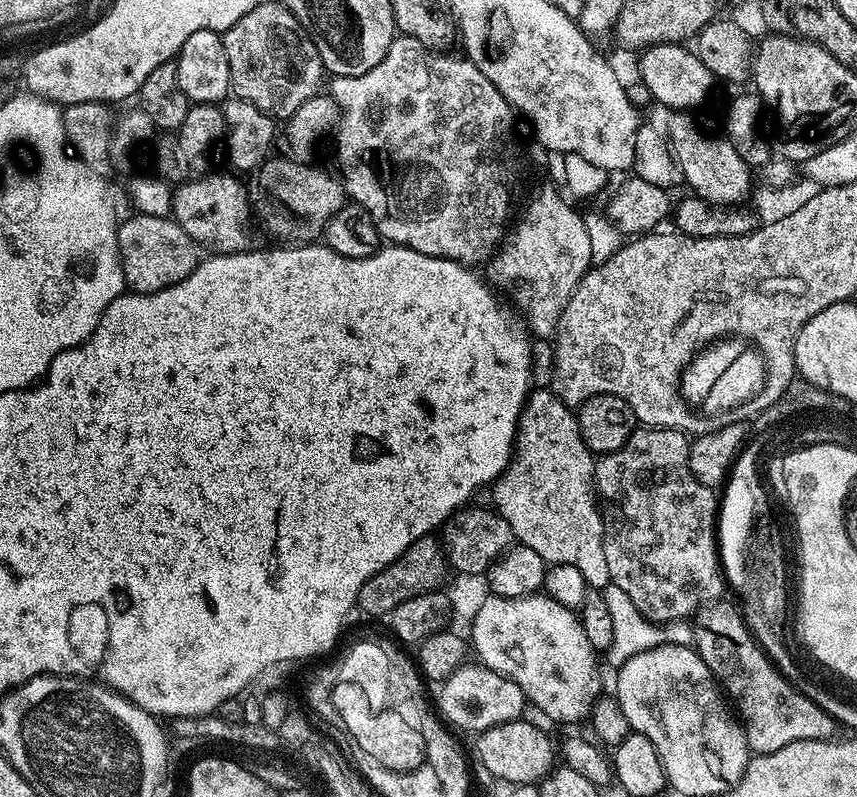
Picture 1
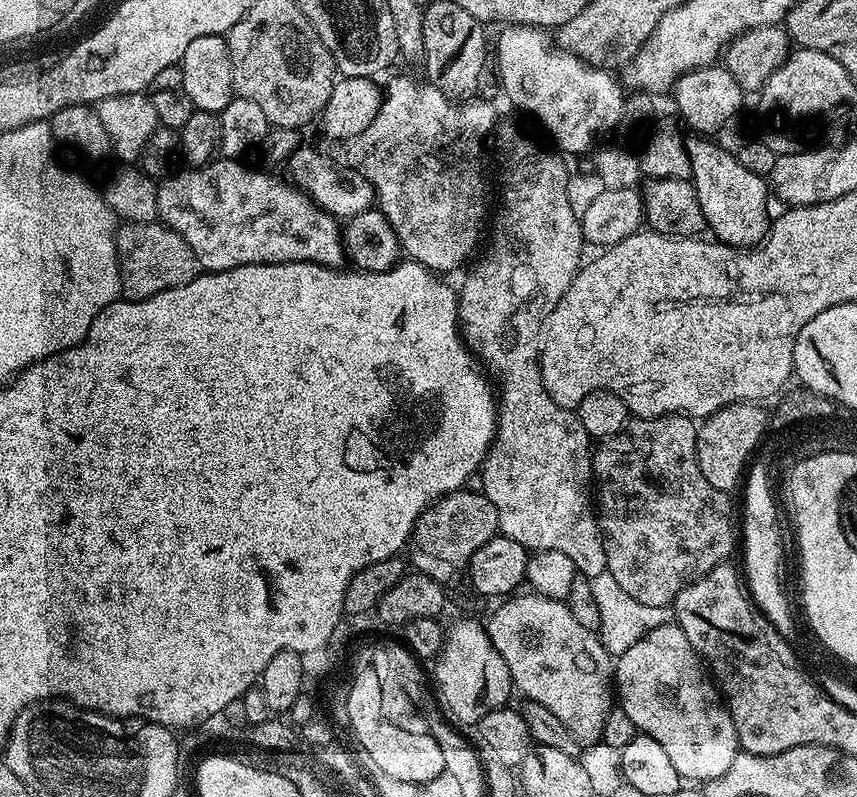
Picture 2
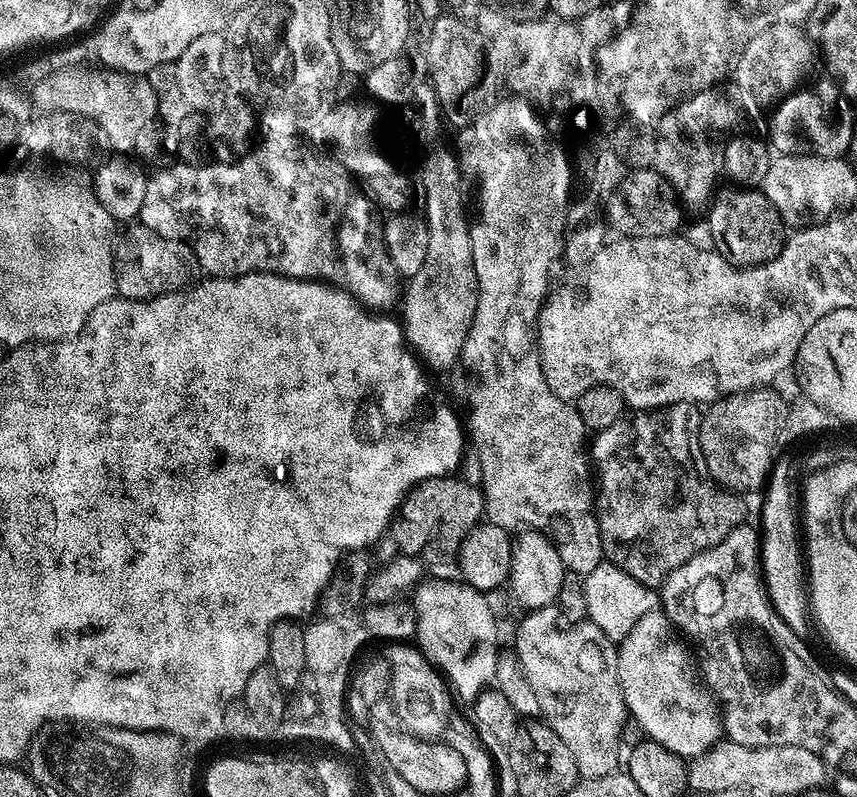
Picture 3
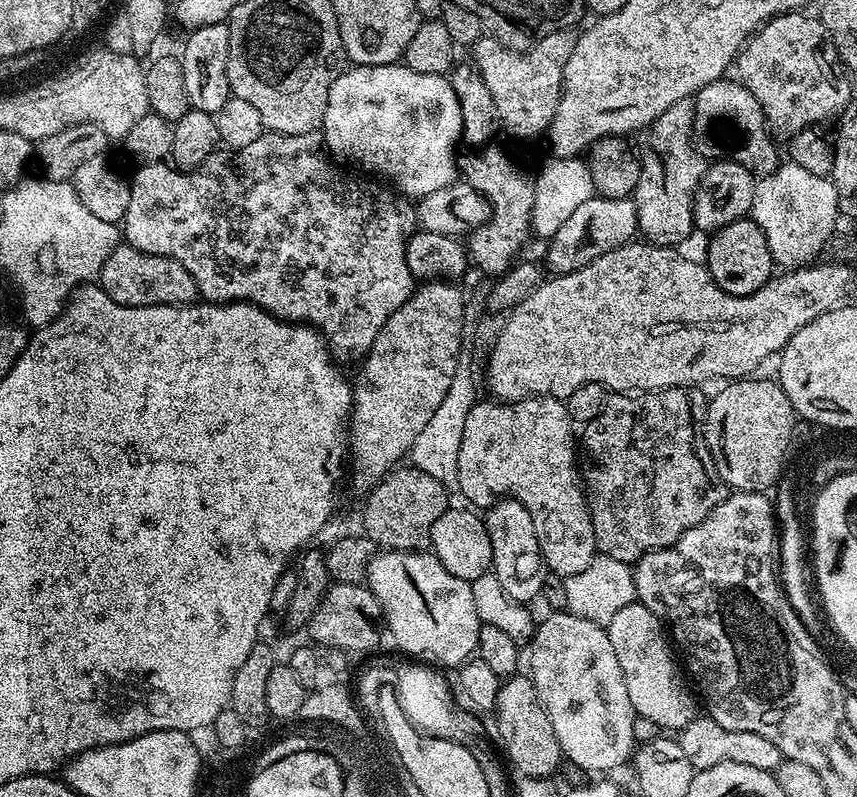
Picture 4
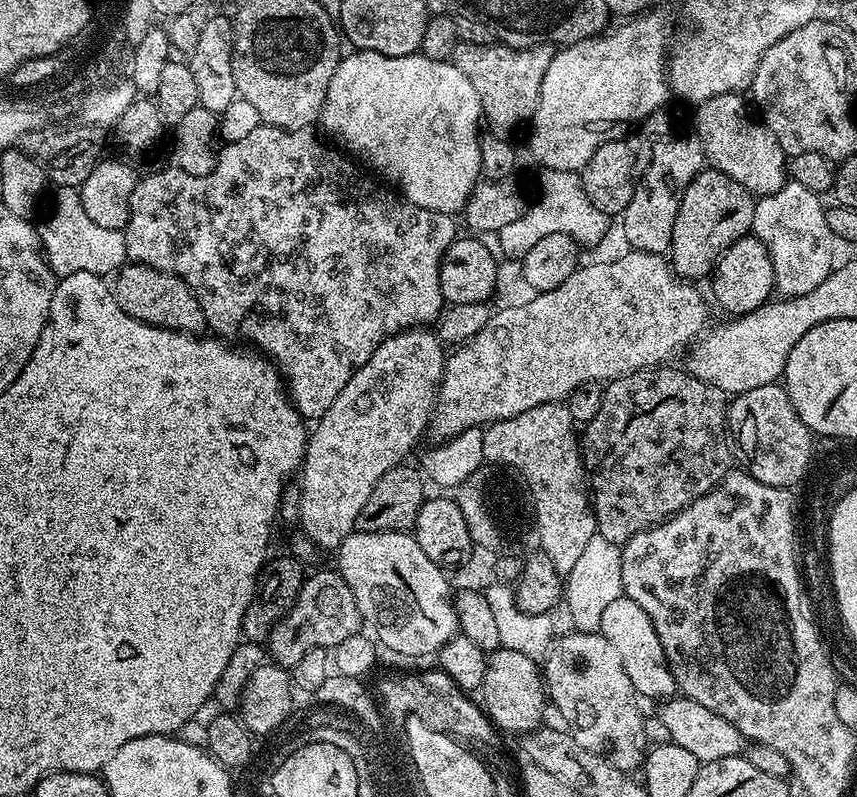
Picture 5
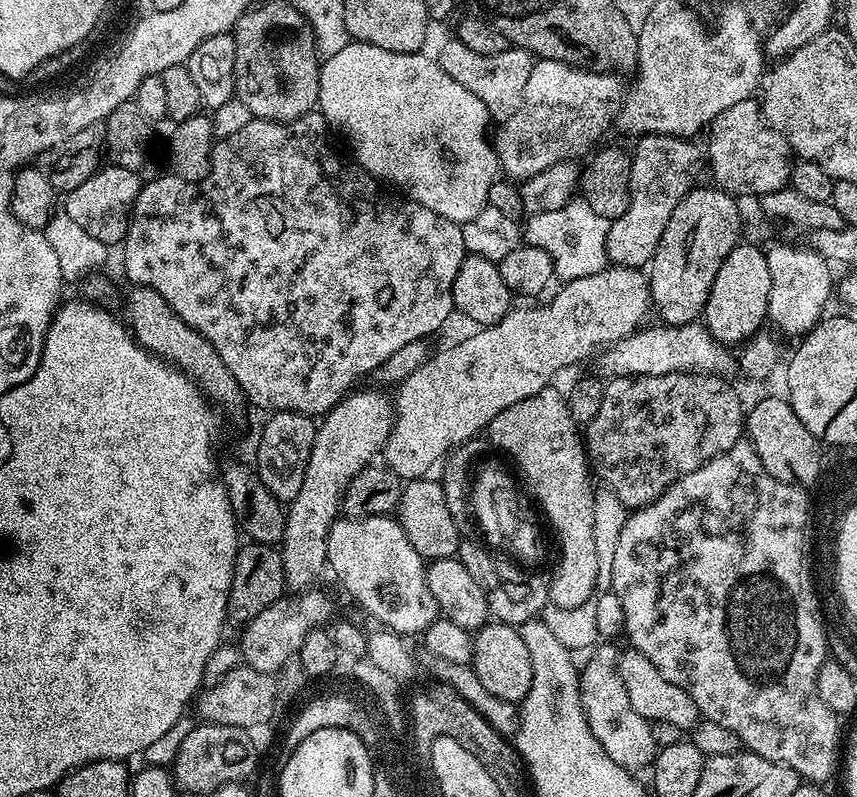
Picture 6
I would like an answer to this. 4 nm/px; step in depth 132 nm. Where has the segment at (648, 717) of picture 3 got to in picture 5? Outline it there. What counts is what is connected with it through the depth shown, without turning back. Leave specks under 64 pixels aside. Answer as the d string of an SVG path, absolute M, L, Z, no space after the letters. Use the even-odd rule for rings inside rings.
M625 595L614 598L614 602L610 602L610 606L606 606L606 611L602 614L599 633L621 655L622 664L630 674L630 682L637 697L645 701L648 699L663 702L677 695L676 679L662 650L662 642L658 642L658 630L654 630L654 622L650 622L650 614L646 614L646 610L638 606L638 602Z

